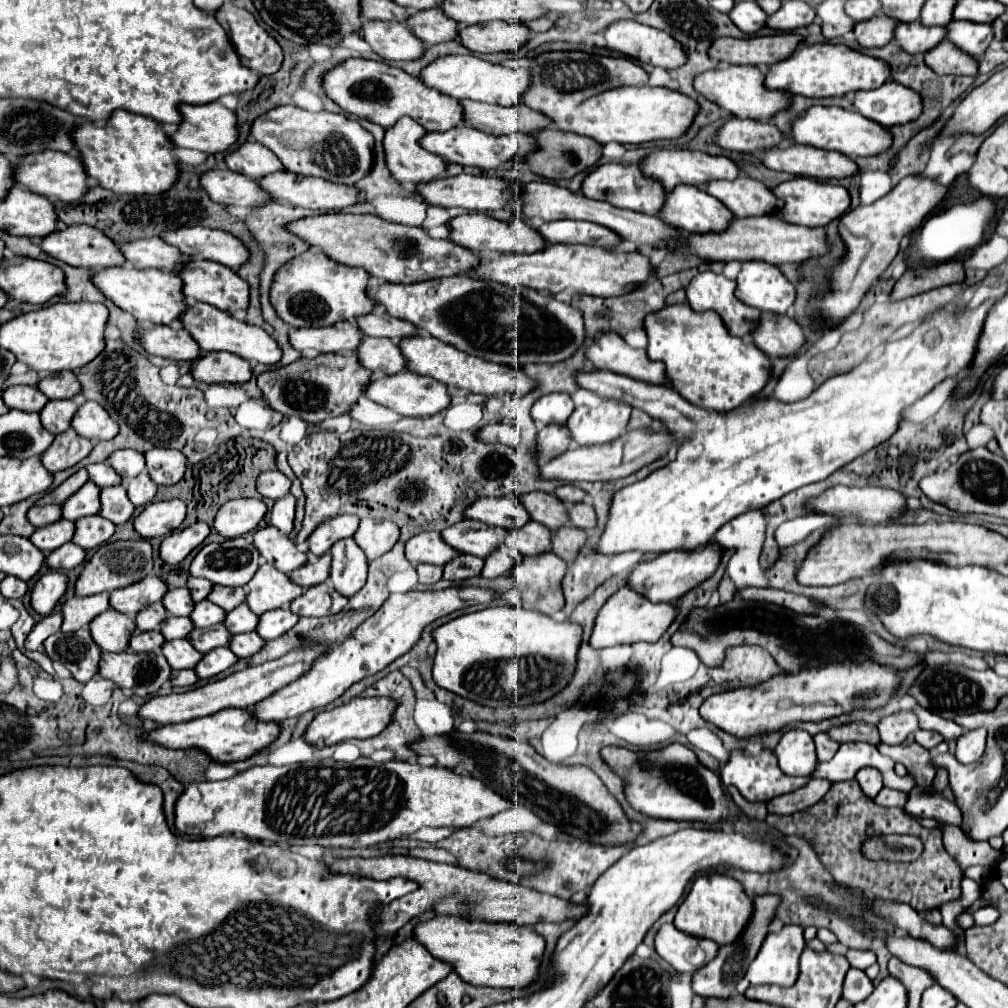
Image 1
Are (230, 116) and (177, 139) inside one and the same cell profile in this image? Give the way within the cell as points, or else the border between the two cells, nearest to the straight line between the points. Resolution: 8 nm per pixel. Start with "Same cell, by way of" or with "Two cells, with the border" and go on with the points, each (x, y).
Same cell, by way of (214, 130)

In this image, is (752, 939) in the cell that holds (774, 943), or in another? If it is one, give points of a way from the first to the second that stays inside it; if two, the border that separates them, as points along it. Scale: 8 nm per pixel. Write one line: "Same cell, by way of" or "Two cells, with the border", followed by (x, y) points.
Two cells, with the border (736, 994), (738, 983), (744, 978), (748, 967), (758, 956), (760, 947), (771, 930)

